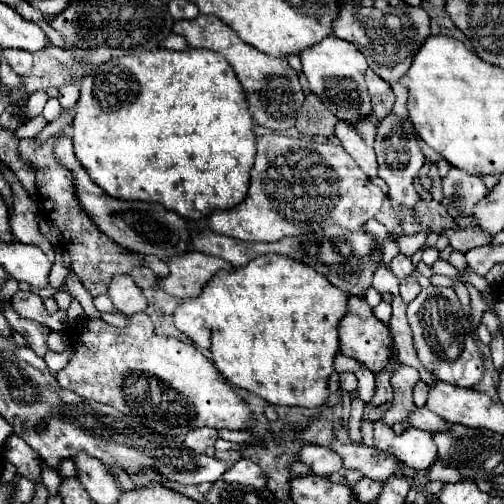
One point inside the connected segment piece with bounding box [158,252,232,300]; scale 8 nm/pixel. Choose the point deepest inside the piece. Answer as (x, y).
(189, 273)

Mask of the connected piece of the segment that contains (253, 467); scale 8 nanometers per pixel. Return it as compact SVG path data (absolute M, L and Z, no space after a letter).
M242 458L236 462L232 468L224 472L226 482L238 482L238 484L248 484L256 488L266 488L266 476L258 464L254 464L248 458Z

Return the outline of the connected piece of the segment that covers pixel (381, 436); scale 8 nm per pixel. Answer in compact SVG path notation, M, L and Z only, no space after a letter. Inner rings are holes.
M382 422L374 424L374 446L378 450L388 450L402 464L414 470L428 470L438 456L432 434L428 434L426 430L406 428L396 436L394 430Z

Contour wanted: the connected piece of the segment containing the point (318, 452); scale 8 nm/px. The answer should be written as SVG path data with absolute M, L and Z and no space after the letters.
M308 444L302 450L300 460L308 464L316 476L330 476L342 468L342 458L332 448L318 444Z

